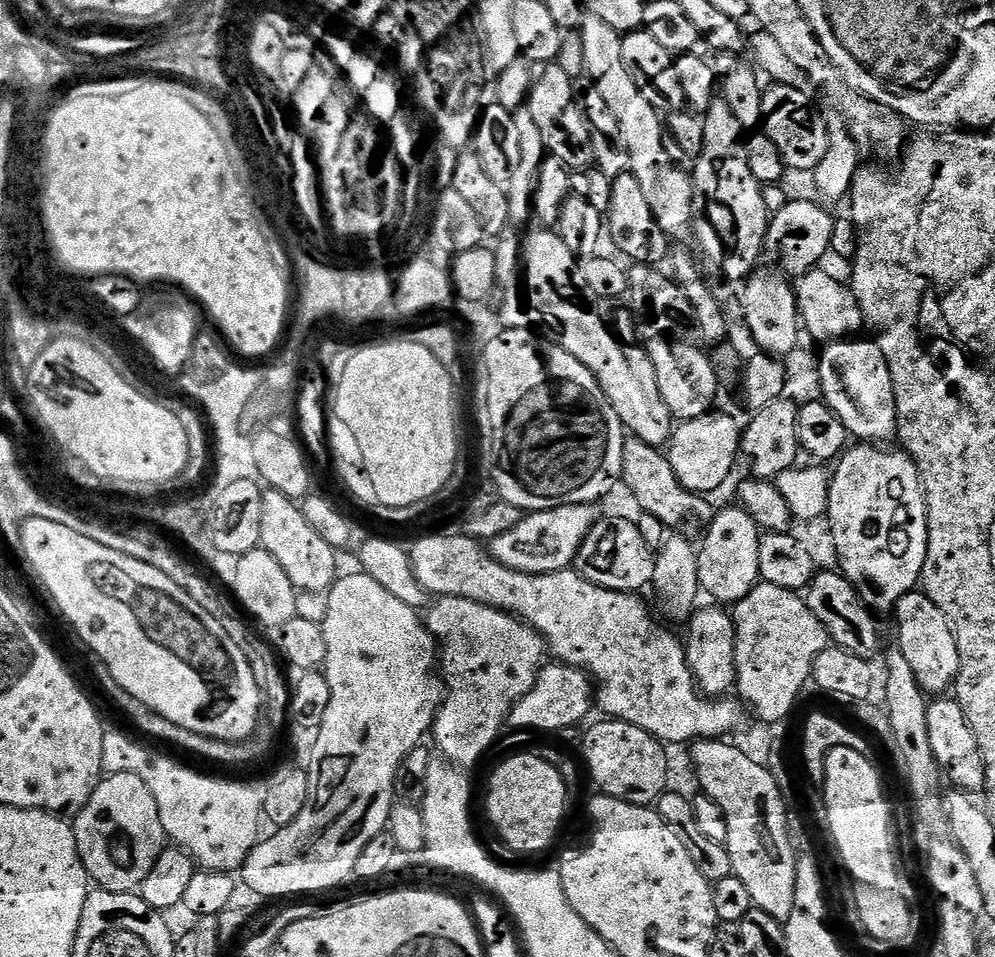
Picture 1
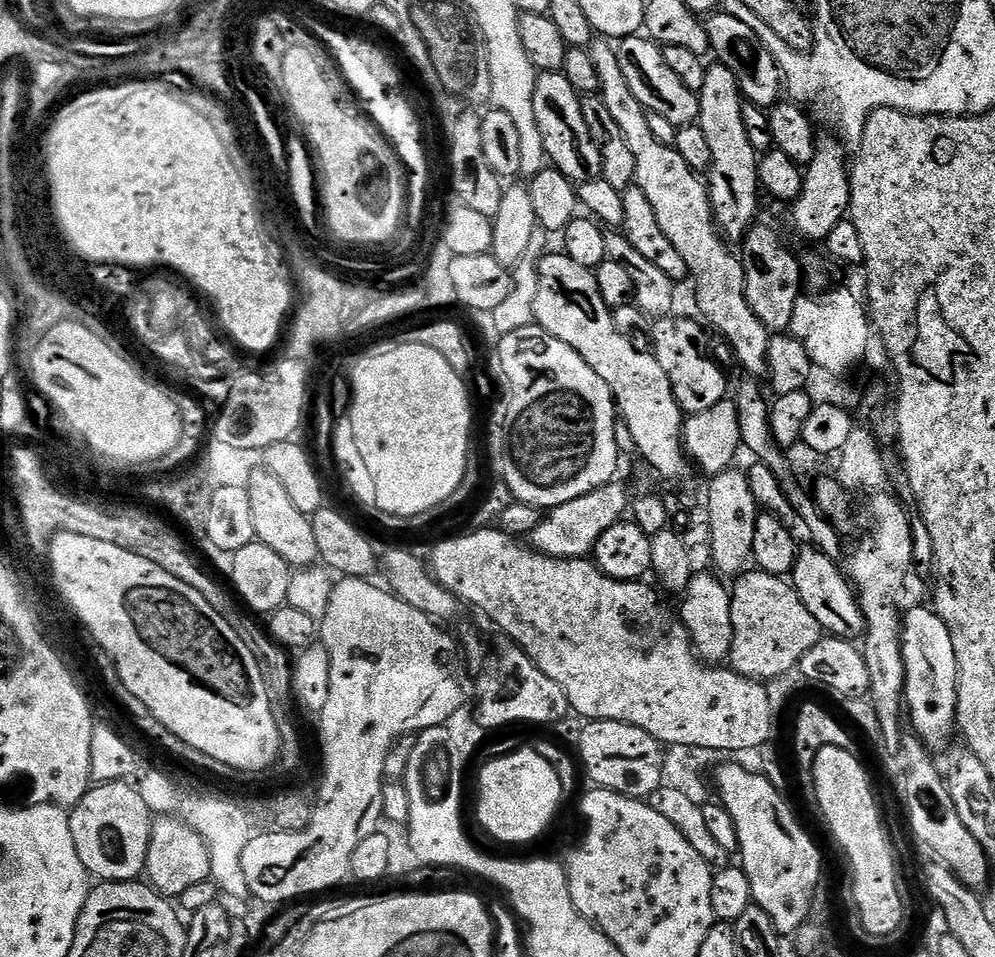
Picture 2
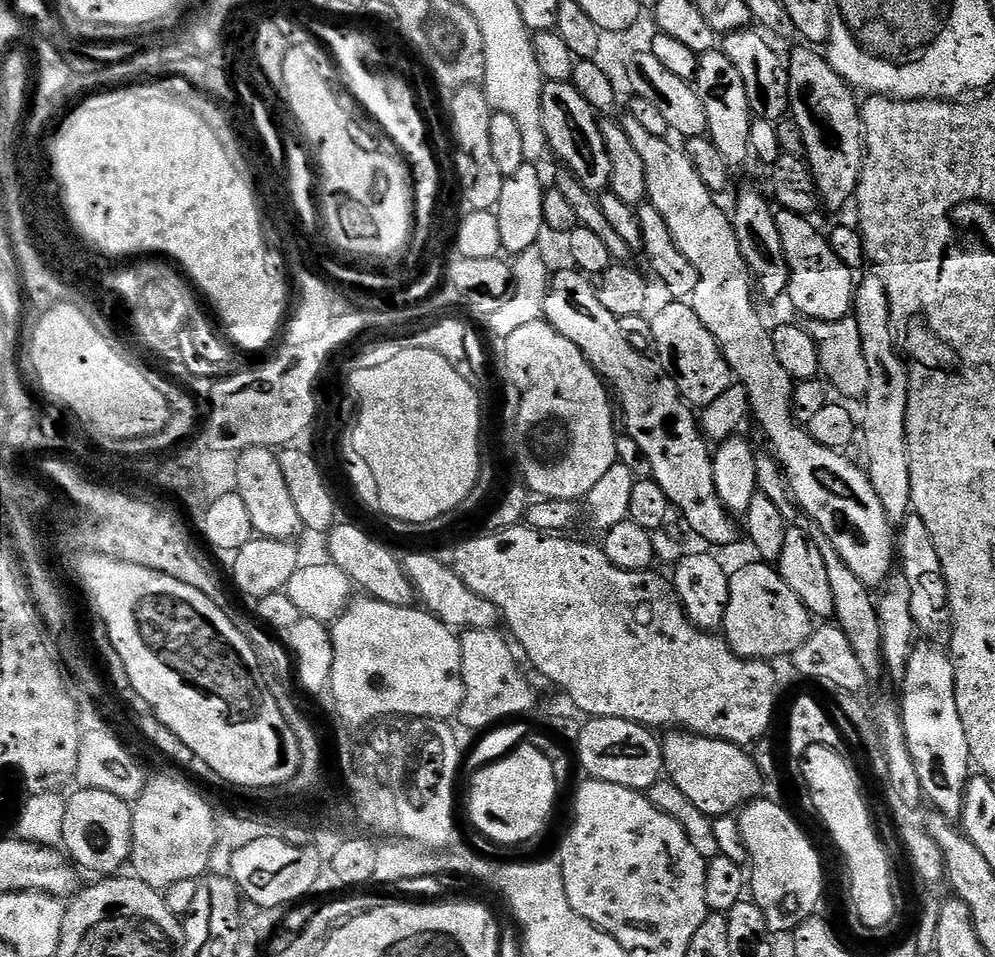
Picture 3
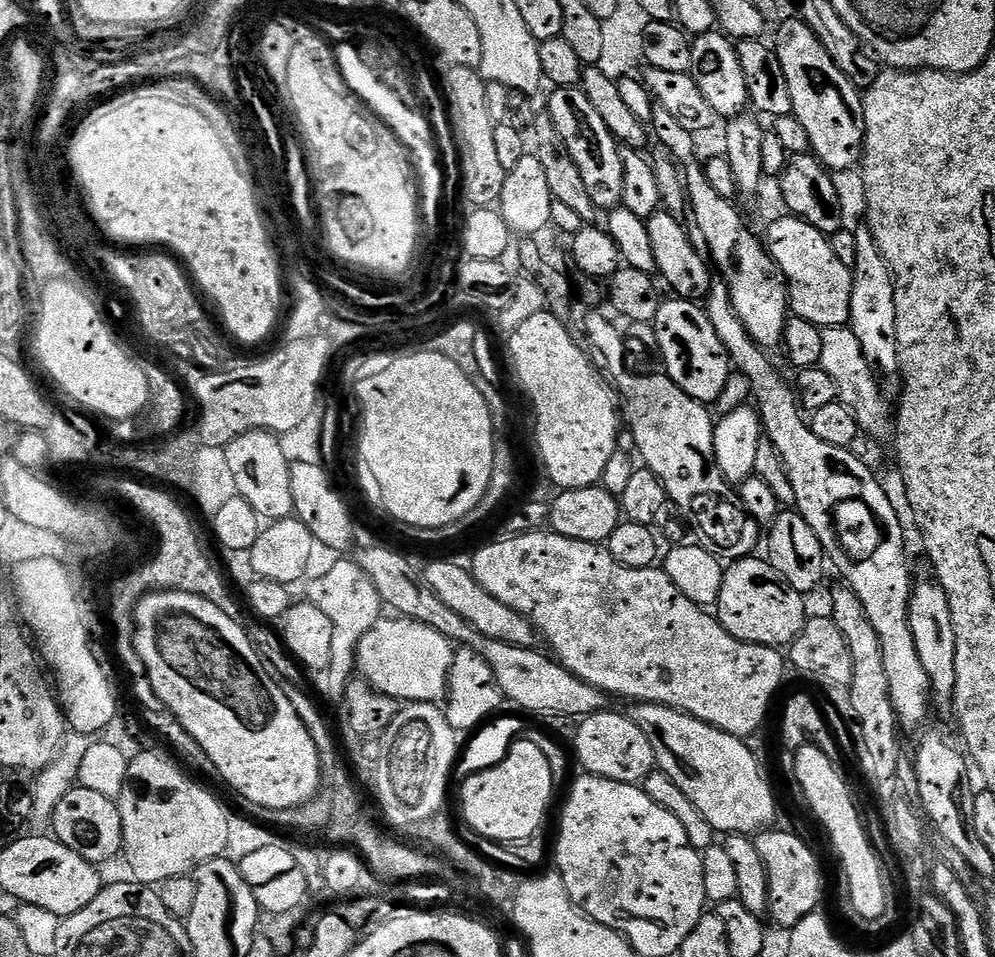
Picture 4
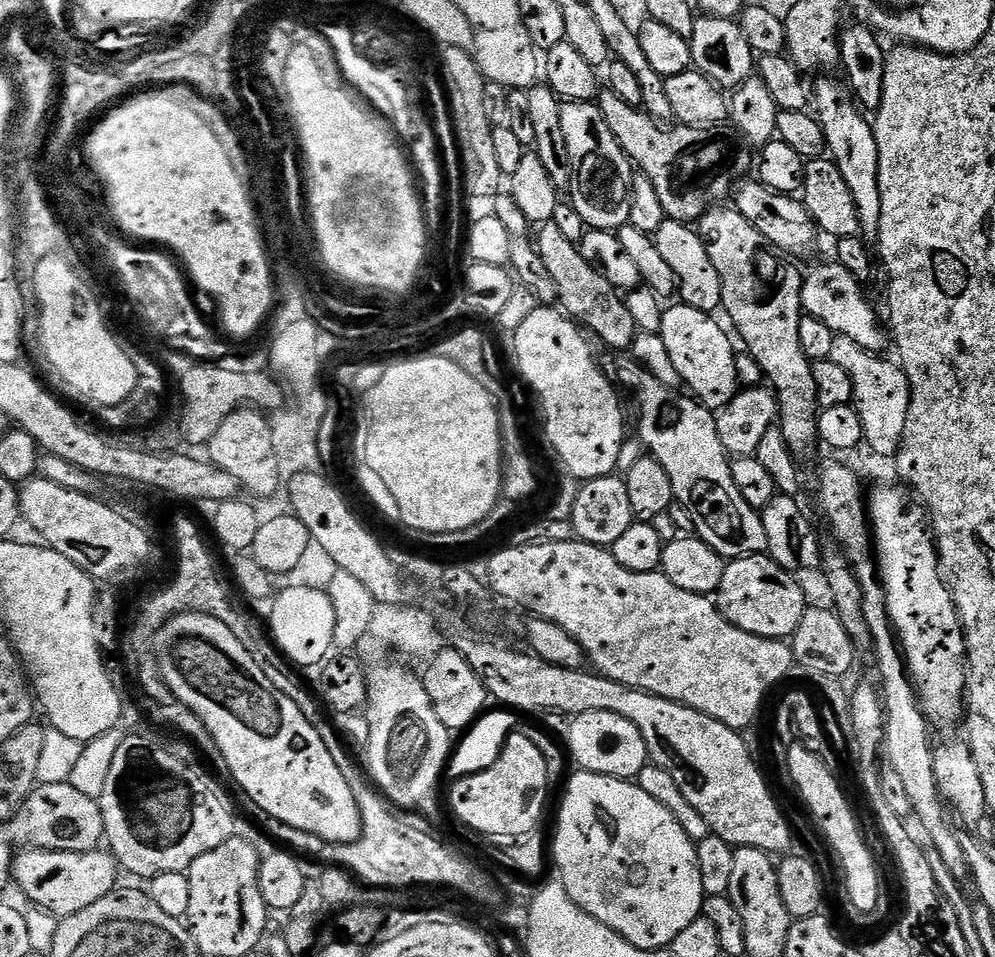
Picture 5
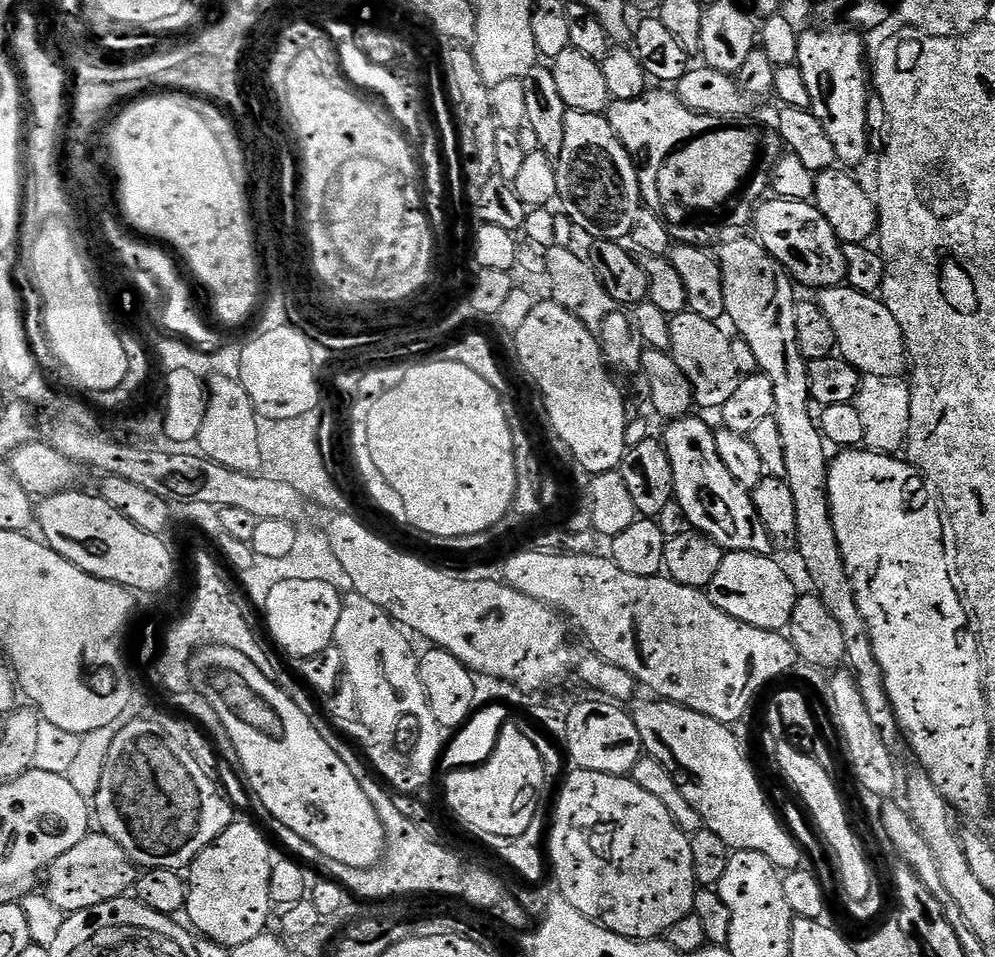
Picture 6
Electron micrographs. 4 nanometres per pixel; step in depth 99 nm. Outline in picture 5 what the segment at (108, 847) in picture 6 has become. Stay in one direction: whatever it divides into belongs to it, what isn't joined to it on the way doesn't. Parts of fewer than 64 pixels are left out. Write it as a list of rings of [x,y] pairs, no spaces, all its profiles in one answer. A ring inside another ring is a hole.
[[[28,848],[12,862],[12,880],[24,891],[26,899],[37,909],[63,918],[94,906],[98,898],[115,892],[118,887],[118,861],[111,851],[51,852],[45,848]]]

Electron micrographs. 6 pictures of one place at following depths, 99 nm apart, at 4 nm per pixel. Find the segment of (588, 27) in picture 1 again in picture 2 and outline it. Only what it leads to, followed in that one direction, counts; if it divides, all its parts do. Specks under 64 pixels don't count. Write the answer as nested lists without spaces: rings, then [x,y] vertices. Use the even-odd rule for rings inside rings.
[[[596,38],[590,45],[590,51],[594,58],[594,70],[598,70],[598,94],[606,102],[606,110],[610,110],[614,122],[618,122],[618,127],[622,129],[626,146],[630,146],[630,151],[634,153],[635,187],[646,194],[650,206],[654,206],[658,226],[662,226],[666,238],[670,238],[678,254],[682,254],[682,262],[686,262],[688,267],[688,276],[696,283],[699,315],[728,339],[733,354],[744,363],[746,371],[763,373],[770,333],[744,297],[744,261],[727,248],[729,245],[725,237],[717,229],[707,183],[690,167],[686,158],[678,154],[675,146],[663,144],[654,138],[646,122],[646,109],[638,102],[638,98],[634,98],[618,66],[615,47],[607,39]]]

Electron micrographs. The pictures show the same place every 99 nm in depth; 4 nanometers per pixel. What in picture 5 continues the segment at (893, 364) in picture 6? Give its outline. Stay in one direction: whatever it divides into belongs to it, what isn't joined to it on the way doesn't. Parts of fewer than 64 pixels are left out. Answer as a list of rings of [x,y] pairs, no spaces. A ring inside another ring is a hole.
[[[829,262],[829,264],[820,264],[817,266],[817,268],[810,269],[809,272],[807,270],[806,275],[803,277],[803,284],[801,286],[801,302],[803,304],[803,311],[809,316],[813,316],[814,318],[818,318],[822,322],[826,322],[826,326],[830,326],[830,330],[836,333],[837,336],[845,336],[846,338],[851,338],[854,342],[858,342],[858,346],[862,346],[863,348],[865,348],[867,352],[875,352],[877,354],[880,354],[885,351],[883,348],[886,347],[887,344],[889,347],[890,336],[886,331],[885,325],[882,323],[882,320],[882,325],[880,325],[880,320],[878,317],[876,317],[875,310],[872,309],[870,305],[868,305],[868,300],[866,297],[864,297],[864,292],[860,288],[863,288],[861,281],[854,279],[854,277],[852,277],[852,275],[850,274],[850,270],[846,270],[841,266],[841,264],[837,264],[835,262]]]

